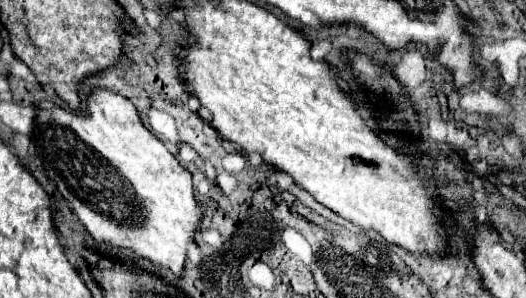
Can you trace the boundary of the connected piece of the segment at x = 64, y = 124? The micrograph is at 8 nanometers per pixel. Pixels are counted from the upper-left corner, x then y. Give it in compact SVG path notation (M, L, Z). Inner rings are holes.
M94 90L88 98L86 112L88 114L70 112L58 108L54 102L38 104L34 144L50 180L54 180L58 192L66 198L70 210L80 218L96 244L128 248L136 256L168 268L176 278L182 278L188 244L194 240L204 220L202 204L194 196L192 174L144 126L138 108L128 98L110 90Z

